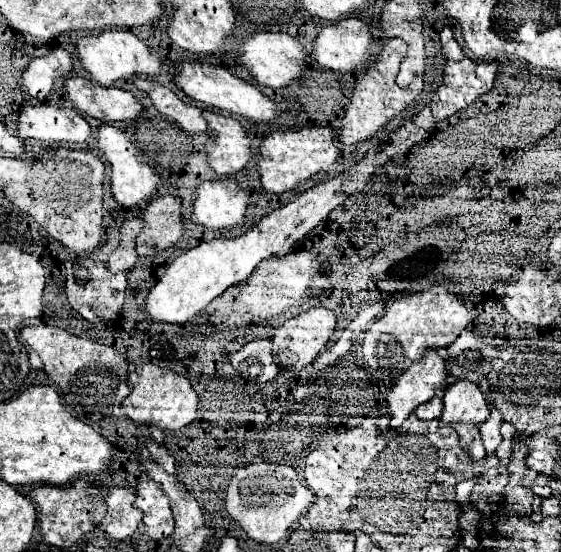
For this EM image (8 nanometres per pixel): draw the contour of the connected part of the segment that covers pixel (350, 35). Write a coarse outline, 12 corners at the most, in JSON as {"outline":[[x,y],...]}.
{"outline":[[343,19],[319,31],[309,57],[331,71],[369,65],[367,23]]}

